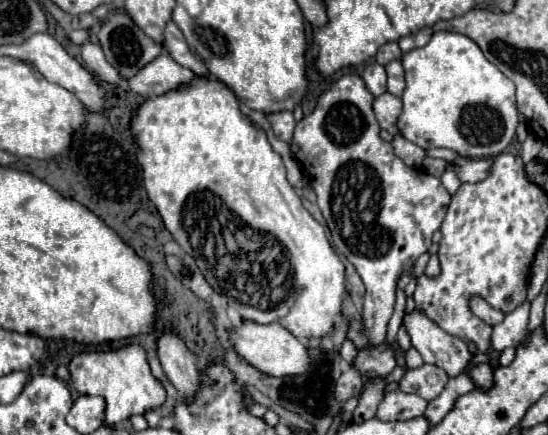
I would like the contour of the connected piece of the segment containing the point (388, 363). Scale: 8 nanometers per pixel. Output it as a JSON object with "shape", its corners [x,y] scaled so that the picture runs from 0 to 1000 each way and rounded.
{"shape":[[[697,791],[697,795],[679,800],[672,809],[657,805],[653,818],[650,818],[646,841],[661,864],[679,864],[679,860],[708,864],[723,846],[719,800],[708,795],[708,791]]]}

